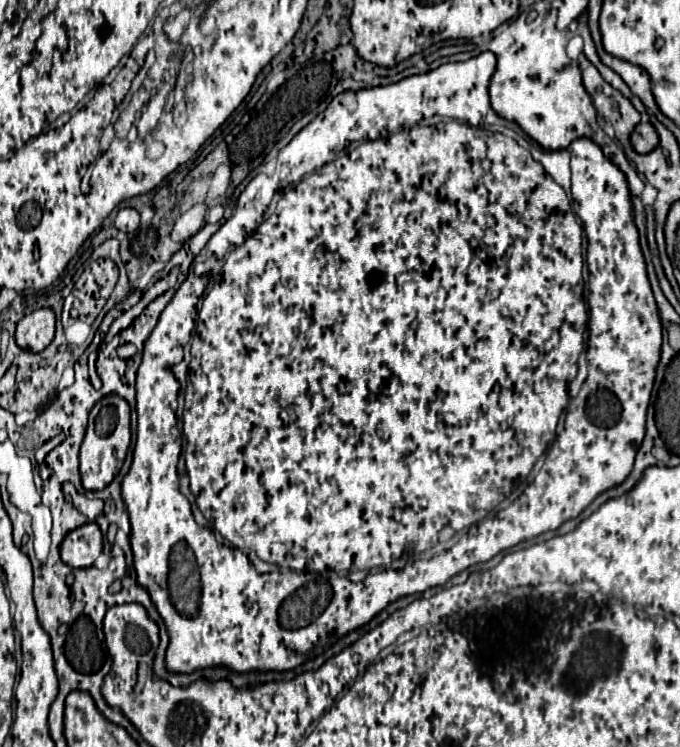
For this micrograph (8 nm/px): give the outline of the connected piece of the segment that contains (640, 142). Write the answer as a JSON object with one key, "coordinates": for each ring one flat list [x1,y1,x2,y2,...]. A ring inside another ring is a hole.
{"coordinates":[[640,123,632,133,632,145,638,153,650,153,658,145,656,129,648,123]]}

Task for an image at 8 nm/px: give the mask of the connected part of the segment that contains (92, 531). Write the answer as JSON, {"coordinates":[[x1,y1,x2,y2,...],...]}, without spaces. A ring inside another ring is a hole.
{"coordinates":[[86,523,66,535,60,547,62,561,70,567,92,567,102,553,102,533,96,523]]}

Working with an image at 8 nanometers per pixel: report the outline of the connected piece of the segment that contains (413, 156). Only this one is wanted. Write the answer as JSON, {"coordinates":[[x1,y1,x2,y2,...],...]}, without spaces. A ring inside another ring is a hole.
{"coordinates":[[486,51,486,53,480,53,478,57,468,59,468,61,462,61,462,63,446,63,446,65,440,65,438,69,434,69,434,71,430,71,430,73,424,73,424,75,414,75,414,77,402,79,402,81,392,83,392,85,386,85,386,87,362,89,362,91,356,91,356,93,354,93,354,91,344,91,344,93,336,95,336,97,330,101,330,105,328,105,328,107,326,107,320,115,316,115,316,119,314,119,314,121,310,121,310,123,308,123,308,125,306,125,306,127,304,127,304,129,302,129,302,131,300,131,300,133,298,133,298,135,296,135,296,137,294,137,288,145,283,147,280,153,278,153,276,171,274,171,270,177,266,177,266,175,257,175,249,182,244,191,240,193,240,197,236,199,236,205,234,205,232,217,230,217,230,219,228,219,228,221,226,221,226,223,224,223,224,225,222,225,222,227,220,227,220,229,218,229,218,231,210,237,210,241,206,243,206,253,204,253,204,255,198,255,198,259,200,259,200,261,208,261,212,255,216,255,218,259,222,259,222,257,224,257,224,253,226,253,230,247,240,245,240,247,236,247,236,249,230,253,230,257,226,259,226,263,224,263,224,267,222,267,222,273,220,273,218,277,214,277,214,283,212,283,212,287,210,287,208,295,204,297,204,303,202,303,200,313,198,313,198,301,200,301,200,297,202,297,202,295,204,295,204,291,206,291,206,285,208,285,208,279,210,279,210,273,208,273,208,271,206,271,204,275,200,275,200,277,196,275,188,275,188,277,186,277,186,281,178,287,178,291,176,291,176,295,172,297,172,301,170,301,170,303,166,305,166,309,162,311,162,315,160,315,160,319,158,319,158,322,154,327,154,331,152,331,152,335,150,335,150,337,148,337,148,341,146,341,144,355,142,355,142,365,140,365,140,369,138,369,138,377,136,377,138,431,136,431,136,445,134,445,134,459,132,459,132,467,130,467,128,475,126,475,126,477,124,477,124,481,122,481,122,499,124,499,124,503,126,503,126,509,128,509,128,515,130,515,130,525,132,525,132,537,130,537,130,543,132,543,132,551,134,551,134,567,136,567,136,573,138,573,138,583,140,583,142,587,146,587,146,589,148,589,148,593,150,593,150,597,152,597,154,605,158,607,158,611,160,611,160,615,162,615,162,619,166,621,166,627,168,627,168,635,170,635,170,645,168,645,168,651,166,651,166,661,168,661,168,663,166,663,166,667,168,667,168,671,174,671,174,673,192,673,192,671,196,671,196,669,204,669,204,667,212,667,212,665,224,665,224,667,230,667,230,669,234,669,234,671,238,671,238,673,248,671,248,669,274,669,274,671,288,671,288,669,294,669,294,667,302,665,308,657,312,657,312,655,320,655,320,653,322,653,322,651,324,651,324,649,326,649,326,647,328,647,334,639,338,639,338,637,346,635,348,631,354,631,354,629,358,629,358,627,366,625,366,623,368,623,368,621,376,615,376,613,380,613,380,611,382,611,388,603,392,603,392,601,396,601,396,599,400,599,400,597,404,597,404,595,422,593,422,591,424,591,424,589,428,589,428,587,444,585,450,577,454,577,456,573,460,573,462,569,466,569,466,567,470,567,470,565,474,565,474,563,488,561,488,559,492,559,496,553,506,551,506,549,510,549,510,547,518,545,518,543,520,543,520,541,524,541,524,539,534,539,534,537,538,537,540,533,546,533,546,531,554,531,554,529,558,529,558,527,560,527,566,519,578,517,578,515,580,515,580,513,582,513,582,511,584,511,584,509,586,509,586,507,588,507,588,505,590,505,590,503,592,503,592,501,594,501,594,499,596,499,602,491,610,489,610,487,612,487,612,485,616,485,616,483,622,483,622,481,628,477,628,473,632,471,636,449,640,447,640,443,642,443,642,439,644,439,646,432,646,409,648,409,650,405,652,385,654,385,654,375,656,375,656,365,658,365,658,359,660,359,662,323,660,323,658,307,656,307,654,299,652,299,654,295,652,295,652,289,650,289,650,283,648,283,648,277,646,277,646,265,644,265,644,257,642,257,642,251,640,251,640,245,638,245,638,231,636,231,634,221,632,221,630,193,628,193,626,177,624,177,624,173,622,173,622,171,620,171,614,163,610,163,610,161,604,157,602,149,600,149,594,141,590,141,590,139,582,137,582,139,572,141,572,145,568,147,568,149,570,149,570,153,572,153,572,163,570,163,570,169,572,169,572,207,574,207,574,213,580,217,582,227,584,227,584,233,586,233,586,239,588,239,588,249,586,249,586,263,588,263,588,271,590,271,590,277,588,277,588,291,590,291,590,293,588,293,590,323,588,323,588,329,592,329,592,331,588,331,588,339,586,339,588,379,586,379,586,383,582,385,580,393,578,393,576,397,572,397,572,401,568,403,568,399,570,399,570,397,568,397,568,383,572,381,572,377,576,377,578,351,582,351,582,345,584,345,584,329,586,329,586,321,588,321,588,315,586,315,586,301,584,301,584,279,582,279,582,227,580,227,580,223,576,221,576,215,572,213,570,199,568,199,568,195,564,193,564,189,562,189,562,187,560,187,560,185,558,185,558,183,556,183,550,175,546,175,546,171,542,169,542,165,540,165,540,163,536,163,536,161,532,159,532,155,530,155,530,151,528,151,528,149,520,147,514,139,510,139,510,137,506,137,506,135,502,135,502,133,496,133,496,135,494,135,494,131,482,129,482,127,486,127,487,125,500,124,504,125,504,127,508,127,508,129,512,129,512,131,518,131,518,125,516,125,516,123,506,121,506,119,500,119,490,106,488,83,490,83,490,77,492,77,494,69,496,69,496,57,494,57,492,53,488,53,488,51],[434,115,448,117,448,119,452,119,452,121,450,121,450,123,438,123,438,125,420,125,420,121,422,121,422,119,426,119,426,117,434,117],[190,337,192,337,192,356,190,352,191,343,188,342,190,341],[185,388,186,405,184,405],[566,405,568,405,568,411,566,411,566,413,568,413,568,415,566,415,566,427,564,427,564,431,562,431,560,435,556,435,556,425,558,425,558,419,560,419,562,411,566,409],[183,410,184,435,186,435,186,439,188,439,188,449,183,449,182,451,183,439,181,431,172,430,178,428,182,429],[548,445,550,445,550,449,548,449,548,453,546,453,544,465,542,465,542,467,540,467,540,471,536,473,534,483,528,483,528,487,524,489,524,495,520,495,514,503,510,503,508,507,504,507,504,509,500,509,500,511,498,511,498,505,500,505,500,503,502,503,502,501,504,501,504,499,512,493,512,489,510,489,510,487,512,487,512,483,514,483,514,481,524,481,524,477,528,479,528,475,530,475,530,471,532,471,532,467,534,467,536,459,544,453,544,449,546,449],[572,469,576,469,576,485,574,485,574,483,568,483,568,473,572,473],[562,489,564,489,564,499,556,501,556,495,558,495,558,493,562,493],[184,495,191,501,194,501,194,497,196,497,196,503,198,503,200,510,193,503,192,507,194,515,192,515,190,501,188,501],[444,527,454,527,456,531,466,529,466,531,464,531,464,535,458,539,458,543,456,543,456,545,452,545,448,551,438,551,438,553,434,553,432,557,422,559,420,555,422,555,424,551,432,549,432,547,438,543,440,533,442,533,442,529,444,529],[212,529,214,529,214,531,218,531,218,533,222,533,222,535,230,541,230,545,232,545,232,547,226,547,226,545,218,543,218,541,216,541,216,537,214,537,214,531,212,531],[178,541,186,541,186,545,194,551,194,555,196,555,196,565,198,565,198,571,200,571,200,581,204,583,204,591,202,591,202,597,200,597,200,607,198,607,198,613,196,613,194,617,188,617,188,619,186,619,186,617,180,617,180,613,174,609,174,605,172,605,172,601,170,601,170,595,168,595,168,555,170,555,170,549,174,547,174,543,178,543],[240,549,242,549,242,551,246,551,246,549,254,549,254,551,258,553,258,557,260,557,260,559,270,561,270,563,276,563,278,567,282,567,282,571,258,573,258,571,256,571,256,567,250,563,248,555,246,555,246,553,242,553],[404,555,410,555,410,559,406,561,406,565,404,565,402,569,384,569,384,567,386,567,386,565,390,565,394,559,400,559,400,557,404,557],[306,585,312,585,312,587,316,585,316,591,320,591,320,597,314,597,314,609,282,609,284,601,292,597,290,593,294,593,296,589,306,587]]}

